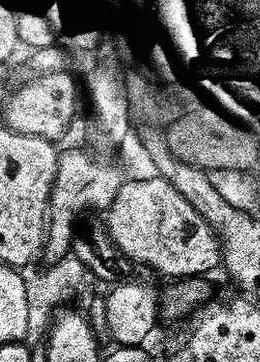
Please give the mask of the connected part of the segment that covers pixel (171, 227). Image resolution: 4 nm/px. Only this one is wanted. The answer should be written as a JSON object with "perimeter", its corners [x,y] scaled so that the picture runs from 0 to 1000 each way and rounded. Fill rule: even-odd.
{"perimeter":[[[585,489],[588,494],[512,494],[500,500],[469,503],[465,519],[458,522],[458,533],[442,533],[442,555],[427,555],[427,566],[419,569],[415,583],[400,586],[396,605],[404,605],[404,619],[396,619],[400,635],[412,641],[423,663],[454,666],[450,660],[465,660],[465,671],[481,680],[481,704],[500,715],[512,727],[531,727],[542,738],[577,738],[588,749],[608,749],[619,760],[638,760],[650,776],[685,776],[712,773],[731,765],[788,765],[800,749],[838,746],[842,729],[854,724],[850,713],[850,674],[835,655],[835,641],[819,635],[815,627],[804,624],[796,608],[788,608],[762,583],[727,564],[719,550],[704,544],[696,533],[654,506],[642,503],[638,494],[623,494],[615,489]]]}

